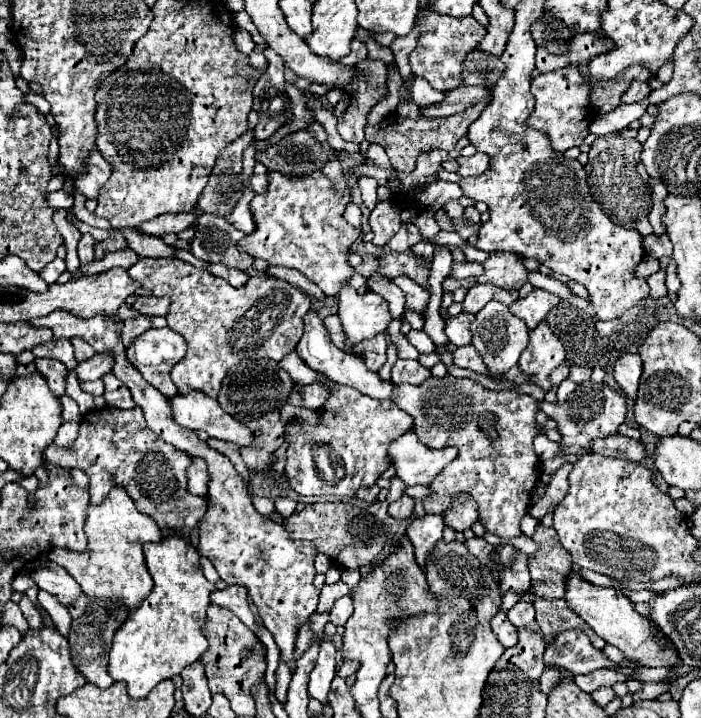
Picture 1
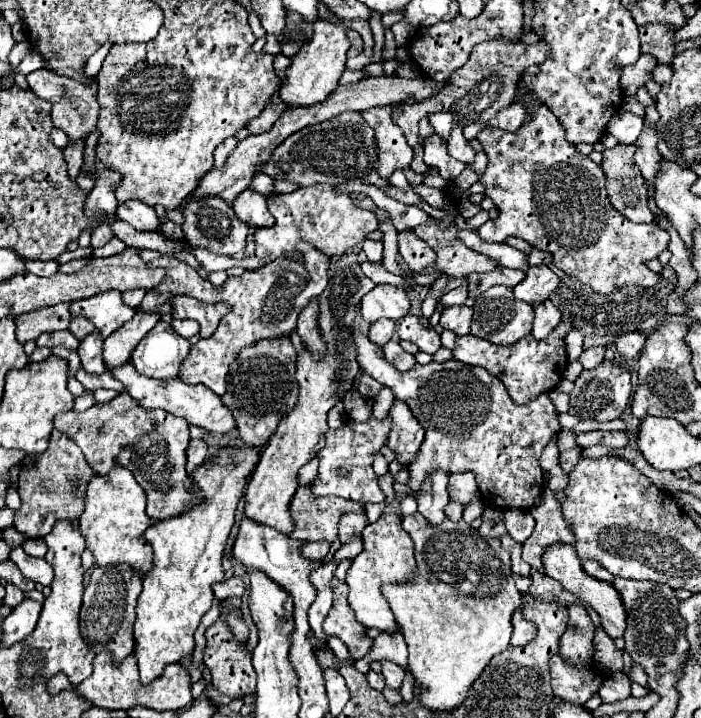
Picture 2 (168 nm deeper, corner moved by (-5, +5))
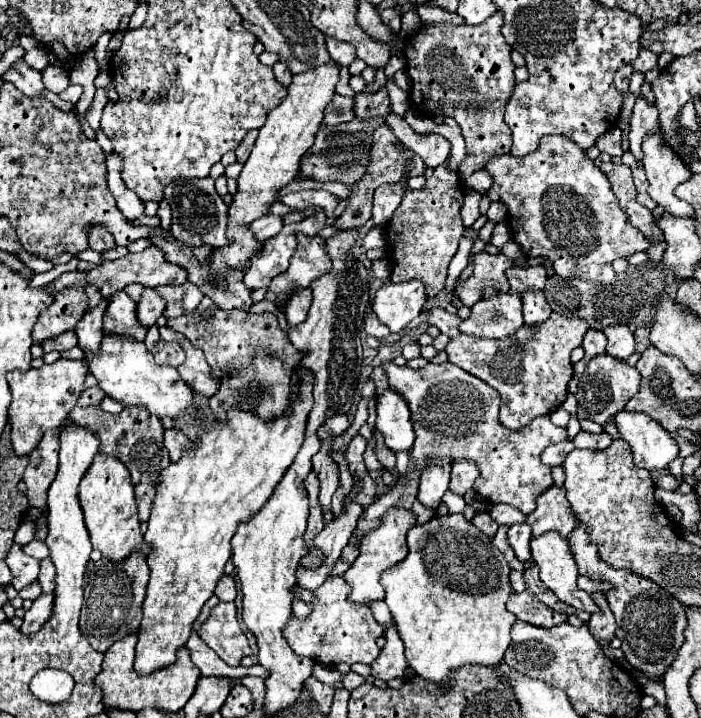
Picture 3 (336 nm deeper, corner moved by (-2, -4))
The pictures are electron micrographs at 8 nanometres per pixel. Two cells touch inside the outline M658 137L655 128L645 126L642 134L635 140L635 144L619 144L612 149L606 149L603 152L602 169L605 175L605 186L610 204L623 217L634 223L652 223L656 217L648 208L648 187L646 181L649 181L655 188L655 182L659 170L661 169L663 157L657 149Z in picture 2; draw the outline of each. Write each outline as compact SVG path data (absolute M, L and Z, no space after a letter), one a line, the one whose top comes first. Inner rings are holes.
M651 126L643 127L642 134L635 140L635 145L637 145L637 151L634 154L635 165L638 165L644 179L649 181L654 188L663 160L658 152L657 144L656 130Z
M619 144L612 149L606 149L603 152L602 169L605 175L605 186L610 204L623 217L627 217L629 221L634 223L652 223L655 222L656 217L648 208L648 187L646 186L646 179L640 172L638 165L635 165L634 154L637 151L635 144Z

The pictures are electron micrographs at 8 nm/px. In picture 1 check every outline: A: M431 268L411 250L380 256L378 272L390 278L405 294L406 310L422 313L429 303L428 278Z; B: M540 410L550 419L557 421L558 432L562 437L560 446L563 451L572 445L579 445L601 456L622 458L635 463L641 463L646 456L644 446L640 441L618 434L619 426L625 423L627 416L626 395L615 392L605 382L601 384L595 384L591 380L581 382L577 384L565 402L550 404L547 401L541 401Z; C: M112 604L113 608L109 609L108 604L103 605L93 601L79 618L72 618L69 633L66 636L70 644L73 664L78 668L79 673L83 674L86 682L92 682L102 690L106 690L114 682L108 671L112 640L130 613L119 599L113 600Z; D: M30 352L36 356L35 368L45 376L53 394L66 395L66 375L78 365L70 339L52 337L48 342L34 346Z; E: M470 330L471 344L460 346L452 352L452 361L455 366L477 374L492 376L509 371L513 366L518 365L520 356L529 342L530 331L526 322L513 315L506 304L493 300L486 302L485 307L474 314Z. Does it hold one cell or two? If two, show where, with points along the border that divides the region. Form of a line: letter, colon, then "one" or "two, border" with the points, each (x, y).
A: two, border (390, 278), (395, 274), (403, 274), (426, 288)
B: two, border (617, 433), (596, 437), (590, 443), (591, 448)
C: one
D: two, border (36, 357), (49, 357), (60, 361), (67, 371)
E: two, border (470, 344), (482, 357), (482, 361), (489, 374)

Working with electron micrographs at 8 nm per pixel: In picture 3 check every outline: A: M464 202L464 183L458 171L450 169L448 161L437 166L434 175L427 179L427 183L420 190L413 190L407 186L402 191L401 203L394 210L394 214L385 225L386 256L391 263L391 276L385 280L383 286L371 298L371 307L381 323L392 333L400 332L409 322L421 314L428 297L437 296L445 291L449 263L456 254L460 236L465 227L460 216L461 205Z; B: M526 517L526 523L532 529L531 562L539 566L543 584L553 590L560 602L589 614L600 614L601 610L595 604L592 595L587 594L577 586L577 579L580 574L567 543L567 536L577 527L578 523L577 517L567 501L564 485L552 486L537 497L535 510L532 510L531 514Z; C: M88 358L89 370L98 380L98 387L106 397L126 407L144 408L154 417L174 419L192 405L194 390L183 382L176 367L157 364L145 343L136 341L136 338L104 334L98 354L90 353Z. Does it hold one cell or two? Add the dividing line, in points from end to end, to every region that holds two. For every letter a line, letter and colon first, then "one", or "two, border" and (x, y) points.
A: two, border (388, 280), (401, 282), (418, 279), (423, 283), (428, 296)
B: two, border (532, 537), (554, 529), (566, 539)
C: one

